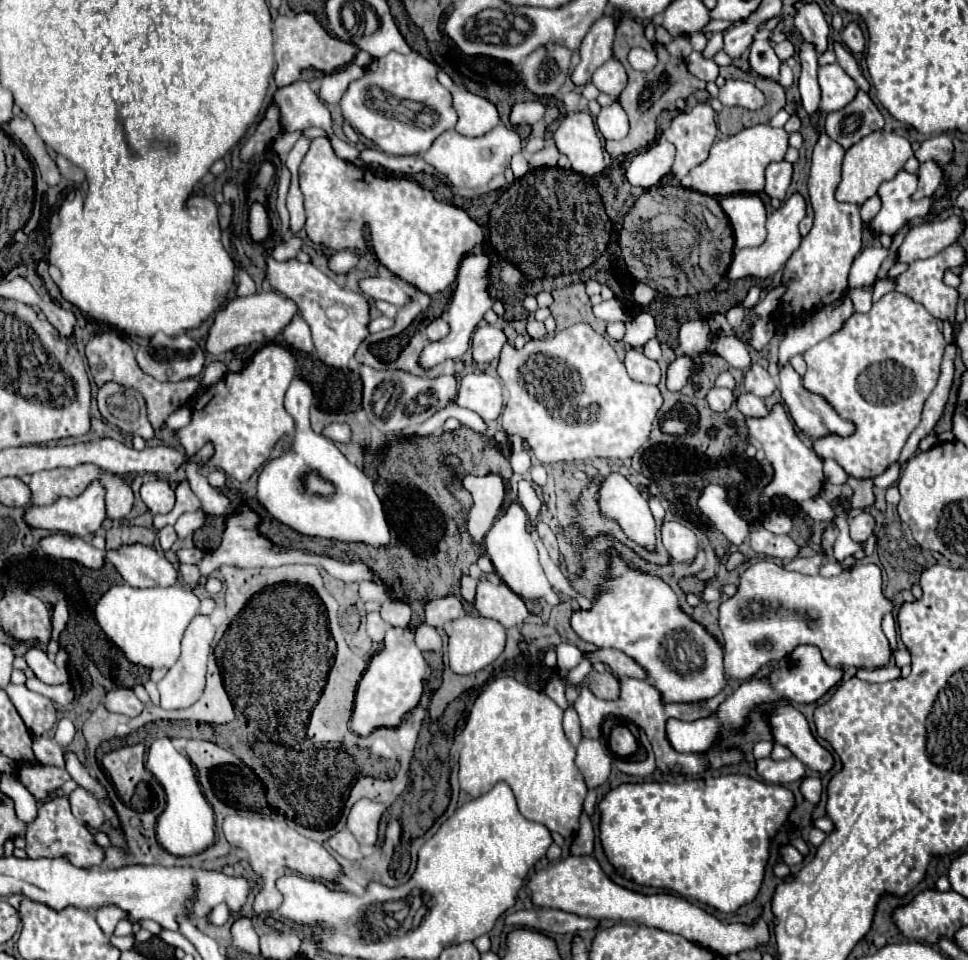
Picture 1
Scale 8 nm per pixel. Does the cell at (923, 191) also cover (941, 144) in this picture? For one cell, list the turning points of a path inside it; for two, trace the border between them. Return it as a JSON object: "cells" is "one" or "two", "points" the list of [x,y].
{"cells":"two","points":[[919,162],[938,160],[944,166]]}

